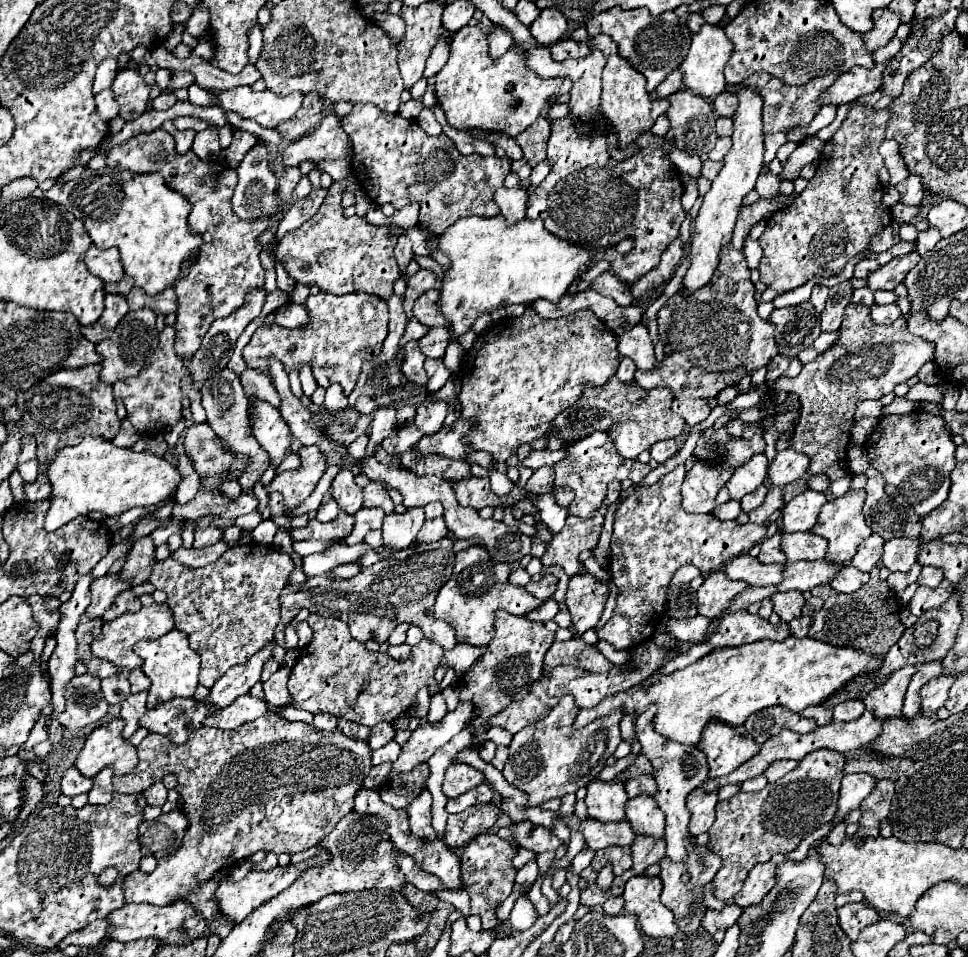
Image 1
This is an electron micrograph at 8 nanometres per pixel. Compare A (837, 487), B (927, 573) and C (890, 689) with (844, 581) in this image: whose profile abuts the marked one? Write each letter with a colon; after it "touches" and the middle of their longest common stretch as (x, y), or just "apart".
A: apart
B: apart
C: apart

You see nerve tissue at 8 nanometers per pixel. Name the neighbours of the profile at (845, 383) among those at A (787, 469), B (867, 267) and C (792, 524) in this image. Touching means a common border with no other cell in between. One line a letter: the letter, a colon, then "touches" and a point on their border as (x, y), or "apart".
A: touches (807, 467)
B: apart
C: touches (796, 496)

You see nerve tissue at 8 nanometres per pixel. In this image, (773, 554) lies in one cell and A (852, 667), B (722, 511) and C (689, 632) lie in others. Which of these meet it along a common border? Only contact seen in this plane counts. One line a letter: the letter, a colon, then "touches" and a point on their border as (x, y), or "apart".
A: apart
B: apart
C: apart

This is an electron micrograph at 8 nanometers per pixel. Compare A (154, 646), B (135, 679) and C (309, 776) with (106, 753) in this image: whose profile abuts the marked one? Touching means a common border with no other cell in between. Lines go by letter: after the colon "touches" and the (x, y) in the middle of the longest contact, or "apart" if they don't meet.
A: apart
B: apart
C: touches (133, 767)

